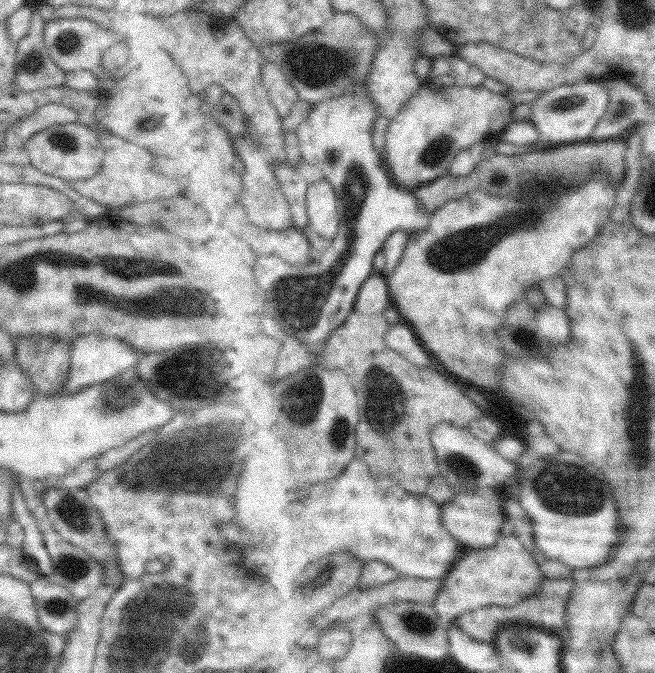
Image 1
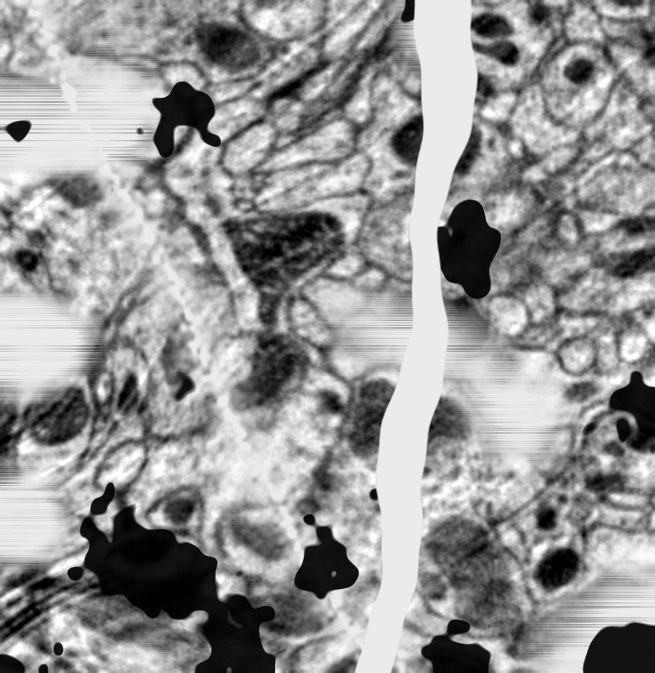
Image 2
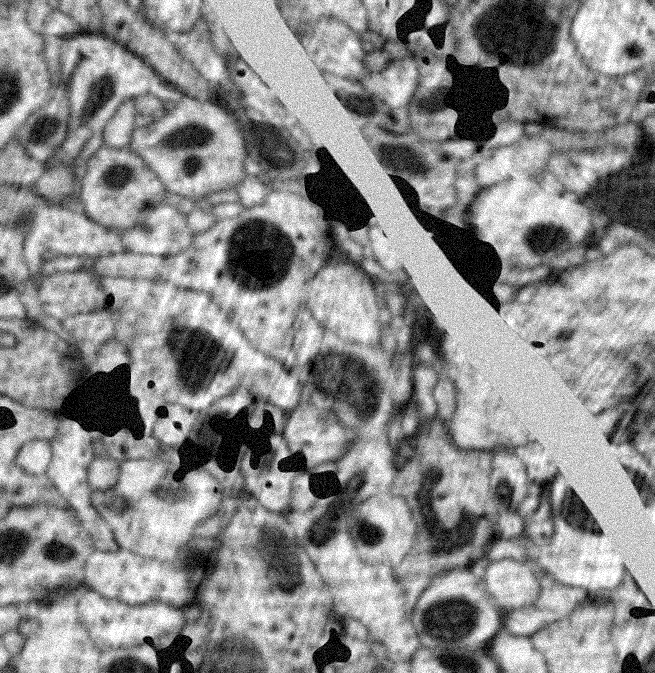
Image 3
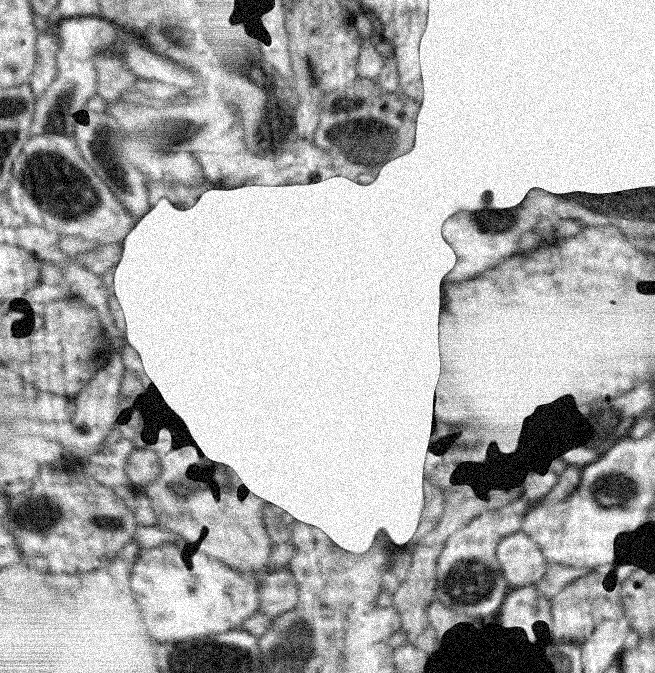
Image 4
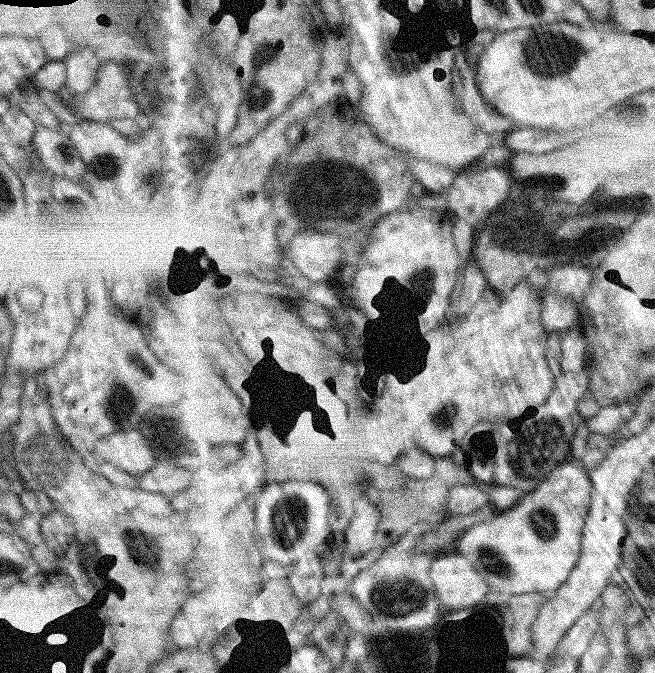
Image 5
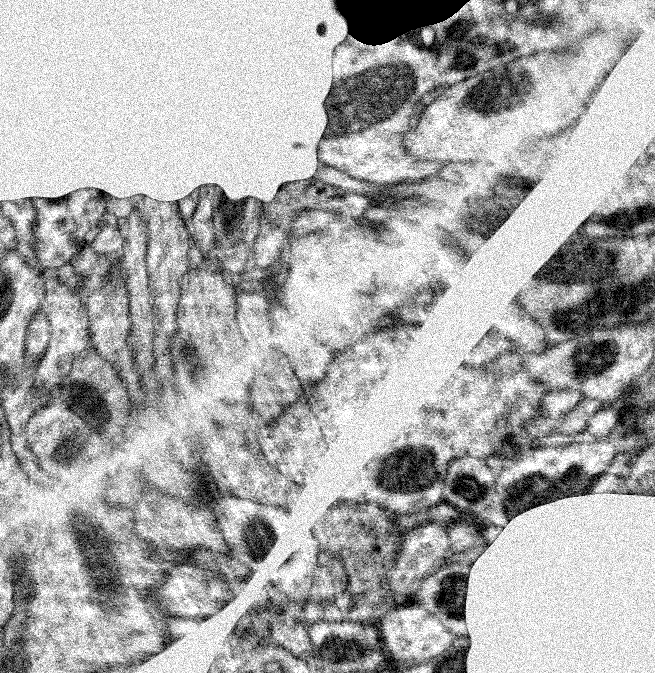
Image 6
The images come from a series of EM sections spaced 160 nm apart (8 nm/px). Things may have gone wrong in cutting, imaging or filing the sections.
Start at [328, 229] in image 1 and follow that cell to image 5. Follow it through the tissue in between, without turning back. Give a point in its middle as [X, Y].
[315, 252]

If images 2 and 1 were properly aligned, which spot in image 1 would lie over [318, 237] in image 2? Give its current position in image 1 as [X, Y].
[277, 297]

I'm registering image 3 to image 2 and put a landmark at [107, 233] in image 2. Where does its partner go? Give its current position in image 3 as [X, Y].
[560, 351]

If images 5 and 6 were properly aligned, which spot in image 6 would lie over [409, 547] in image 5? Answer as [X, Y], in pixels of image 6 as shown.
[371, 595]

